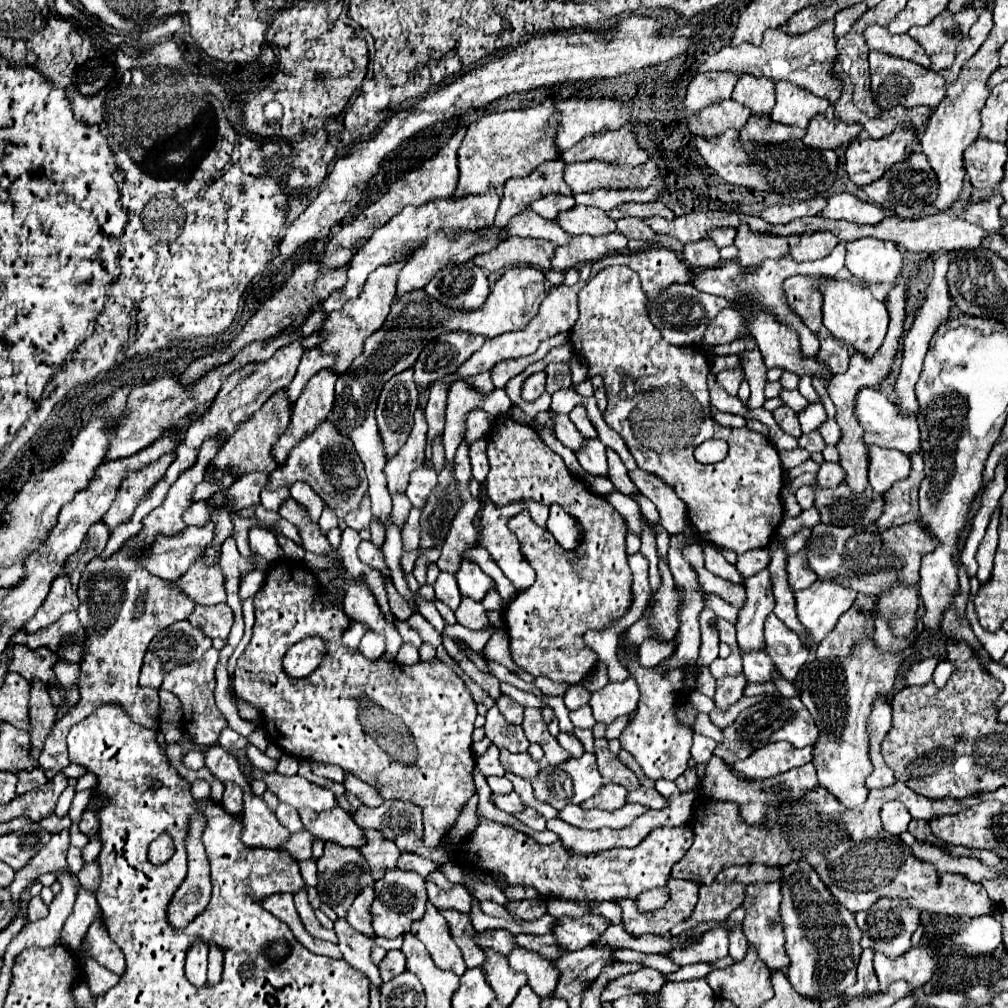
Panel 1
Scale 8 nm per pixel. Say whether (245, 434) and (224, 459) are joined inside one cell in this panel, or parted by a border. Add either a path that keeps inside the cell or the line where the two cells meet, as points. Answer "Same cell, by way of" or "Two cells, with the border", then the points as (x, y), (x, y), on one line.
Same cell, by way of (232, 444)

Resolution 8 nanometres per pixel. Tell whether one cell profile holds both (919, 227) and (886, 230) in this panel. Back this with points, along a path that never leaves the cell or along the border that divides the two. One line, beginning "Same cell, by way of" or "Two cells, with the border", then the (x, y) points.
Same cell, by way of (902, 231)

